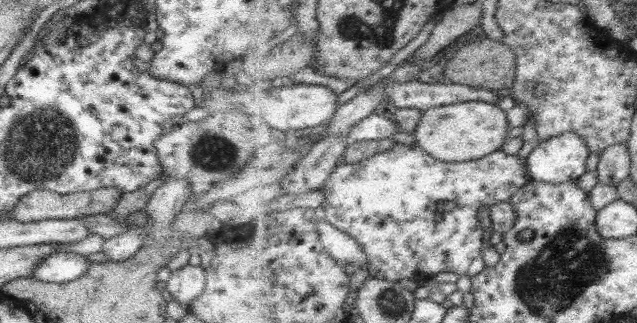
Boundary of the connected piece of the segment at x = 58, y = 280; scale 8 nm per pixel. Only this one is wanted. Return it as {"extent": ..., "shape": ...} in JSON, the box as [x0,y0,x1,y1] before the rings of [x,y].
{"extent":[31,252,90,285],"shape":[[[53,252],[40,261],[37,268],[33,268],[31,277],[55,285],[77,280],[88,270],[90,263],[85,256],[67,252]]]}

